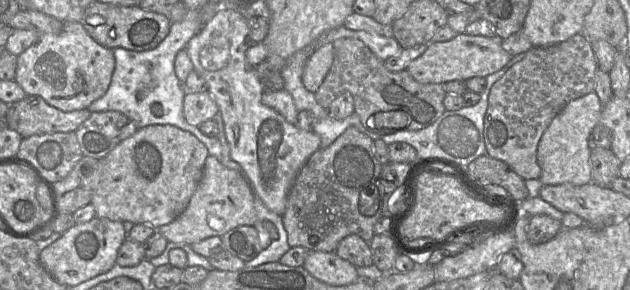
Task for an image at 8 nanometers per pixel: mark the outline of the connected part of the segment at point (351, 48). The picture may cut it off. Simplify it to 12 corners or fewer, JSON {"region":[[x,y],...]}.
{"region":[[357,38],[332,44],[314,93],[343,92],[377,134],[416,131],[446,111],[443,84],[392,72]]}

